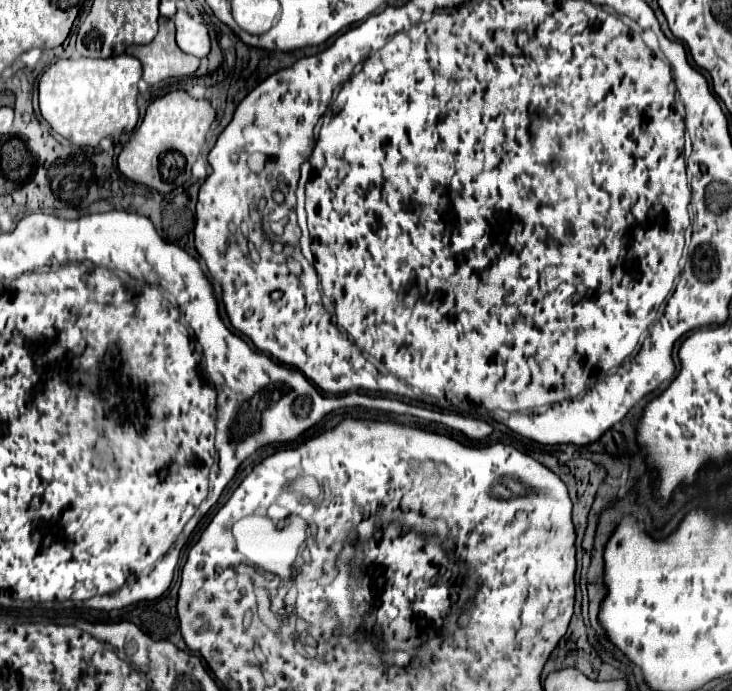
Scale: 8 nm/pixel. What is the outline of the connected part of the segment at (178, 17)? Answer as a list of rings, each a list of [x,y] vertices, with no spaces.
[[[189,11],[175,13],[175,27],[177,27],[177,45],[195,57],[205,57],[211,49],[209,45],[209,29],[205,23],[199,23]]]

